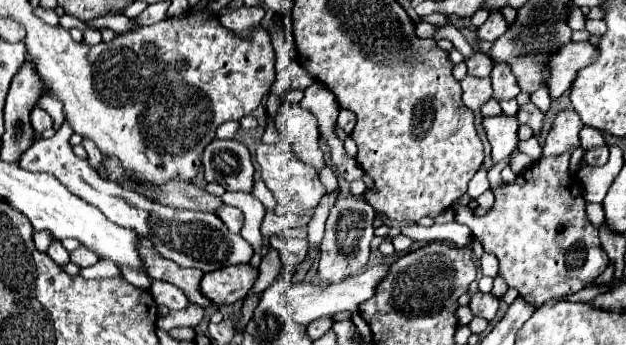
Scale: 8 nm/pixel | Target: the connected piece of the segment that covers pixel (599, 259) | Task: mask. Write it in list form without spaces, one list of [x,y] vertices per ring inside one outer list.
[[[570,155],[560,157],[542,157],[538,163],[524,169],[514,183],[506,183],[494,191],[494,205],[484,217],[472,217],[470,207],[454,209],[456,221],[470,227],[472,235],[478,237],[484,245],[484,251],[494,253],[500,261],[500,275],[506,283],[528,299],[530,303],[544,305],[548,301],[560,301],[570,293],[580,291],[586,285],[592,285],[594,279],[608,267],[606,251],[602,251],[598,229],[588,221],[584,213],[584,197],[576,177],[568,175]]]

